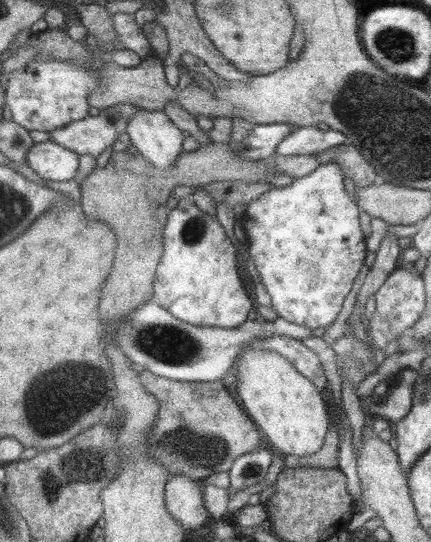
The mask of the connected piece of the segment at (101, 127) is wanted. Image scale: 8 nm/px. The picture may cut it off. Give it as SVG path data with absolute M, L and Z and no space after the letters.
M138 105L110 106L92 112L82 120L48 131L49 140L79 156L92 155L97 158L108 146L115 144L119 132L127 130L129 118L140 110L142 108Z

